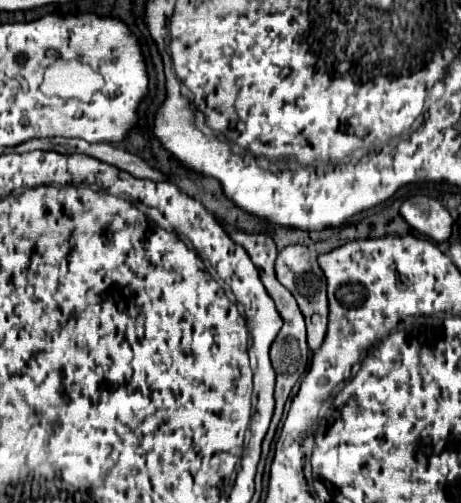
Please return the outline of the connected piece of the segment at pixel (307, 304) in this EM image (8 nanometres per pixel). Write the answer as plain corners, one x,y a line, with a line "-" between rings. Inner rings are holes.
286,246
276,258
276,278
292,292
300,312
306,318
307,344
310,350
318,350
324,342
326,320
328,320
328,298
326,298
326,278
318,266
318,252
308,246

